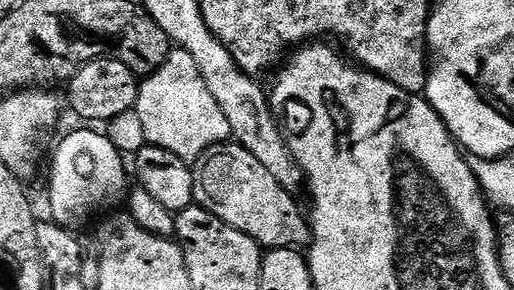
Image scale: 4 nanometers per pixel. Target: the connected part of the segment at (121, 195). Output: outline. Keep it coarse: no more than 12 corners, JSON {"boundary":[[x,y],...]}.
{"boundary":[[95,128],[60,141],[51,220],[84,225],[125,200],[130,169]]}

